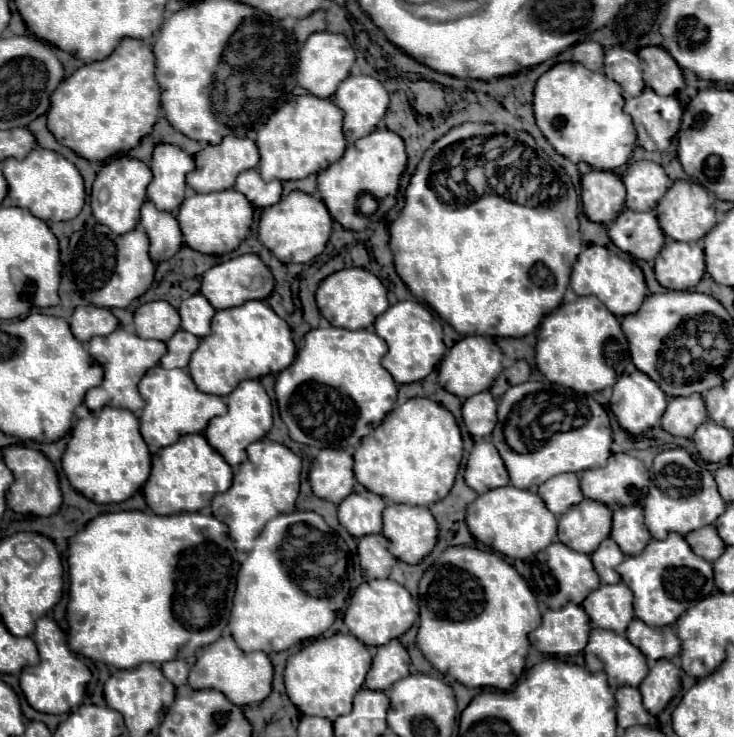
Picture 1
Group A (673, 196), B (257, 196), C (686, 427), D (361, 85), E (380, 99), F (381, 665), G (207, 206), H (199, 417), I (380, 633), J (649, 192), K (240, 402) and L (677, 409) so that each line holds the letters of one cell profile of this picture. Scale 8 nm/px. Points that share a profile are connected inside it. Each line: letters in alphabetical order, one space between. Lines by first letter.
A
B
C L
D E
F
G
H
I
J
K

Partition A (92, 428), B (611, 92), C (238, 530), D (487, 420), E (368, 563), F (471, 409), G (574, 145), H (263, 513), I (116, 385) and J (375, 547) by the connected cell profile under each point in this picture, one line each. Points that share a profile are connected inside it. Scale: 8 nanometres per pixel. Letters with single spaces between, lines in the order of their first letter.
A
B G
C H
D F
E J
I

